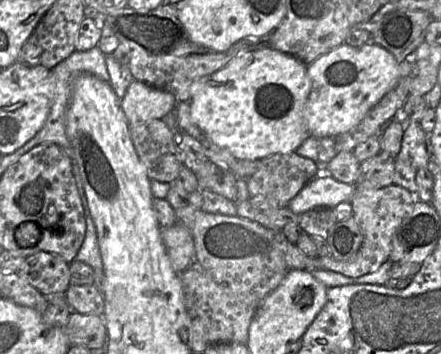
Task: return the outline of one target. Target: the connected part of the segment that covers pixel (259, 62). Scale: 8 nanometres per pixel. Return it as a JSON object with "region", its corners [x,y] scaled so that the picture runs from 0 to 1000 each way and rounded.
{"region":[[[612,130],[551,141],[499,198],[438,229],[431,249],[431,331],[435,345],[463,373],[492,412],[517,424],[537,452],[592,452],[624,435],[667,429],[698,387],[703,373],[689,333],[689,305],[705,260],[707,232],[696,186],[671,161],[630,144]]]}

